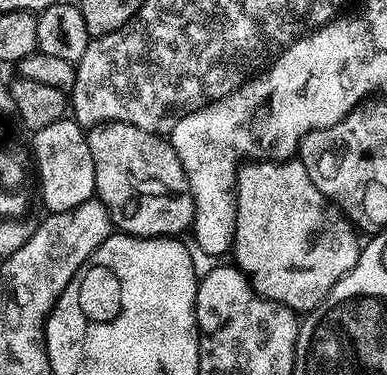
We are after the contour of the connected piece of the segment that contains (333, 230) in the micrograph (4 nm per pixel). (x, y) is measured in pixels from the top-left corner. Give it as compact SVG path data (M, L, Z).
M298 158L244 163L240 167L239 176L235 180L235 186L237 191L235 193L234 263L247 275L259 295L267 296L270 300L276 300L278 304L283 304L285 307L291 308L296 314L312 312L331 293L333 286L337 286L337 282L341 278L345 278L345 274L349 274L349 270L353 270L353 266L357 266L361 251L361 240L355 237L357 235L356 229L353 227L351 221L330 200L325 198L325 194L321 194L321 190L317 190L317 186L313 186L313 178L309 178L309 170L305 170L305 166Z

